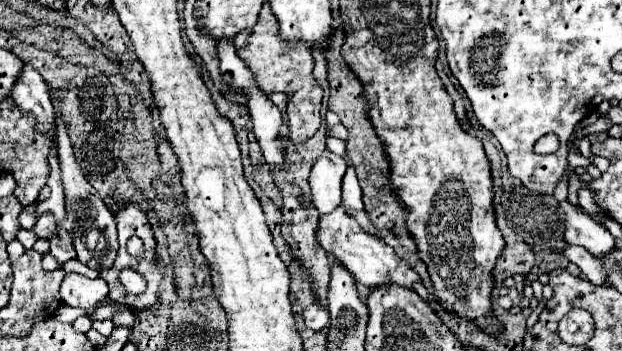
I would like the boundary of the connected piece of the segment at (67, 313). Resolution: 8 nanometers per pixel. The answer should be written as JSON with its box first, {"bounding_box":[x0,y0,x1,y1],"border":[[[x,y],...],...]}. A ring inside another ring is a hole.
{"bounding_box":[54,305,84,323],"border":[[[62,305],[62,307],[58,307],[58,311],[54,313],[54,319],[56,319],[56,321],[62,321],[62,323],[74,323],[74,319],[76,319],[78,315],[84,315],[84,311],[72,309],[72,307],[68,307],[68,305]]]}

